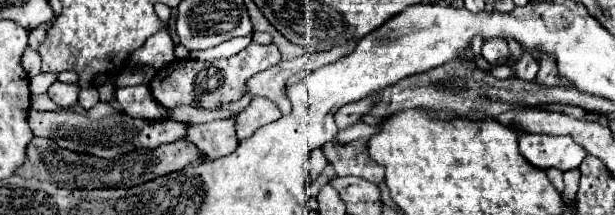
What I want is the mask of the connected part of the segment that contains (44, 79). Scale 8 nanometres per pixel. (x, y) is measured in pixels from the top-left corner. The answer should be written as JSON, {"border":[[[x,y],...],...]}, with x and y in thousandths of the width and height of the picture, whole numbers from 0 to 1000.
{"border":[[[67,340],[49,367],[52,442],[73,437],[81,395],[93,377],[94,340]]]}

